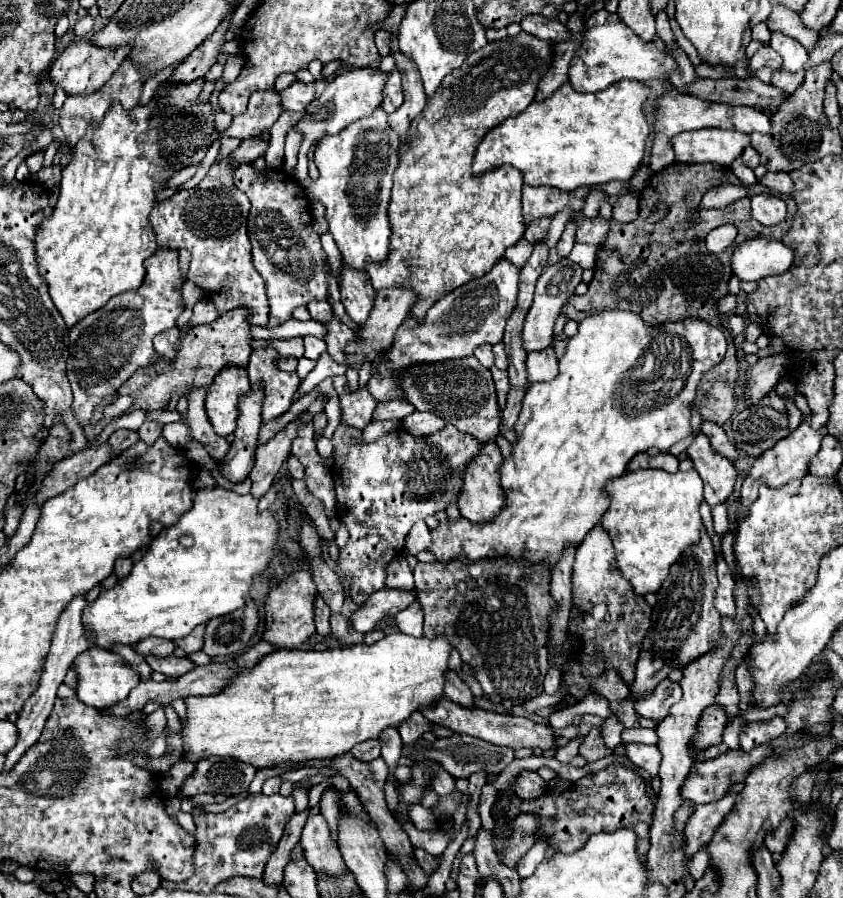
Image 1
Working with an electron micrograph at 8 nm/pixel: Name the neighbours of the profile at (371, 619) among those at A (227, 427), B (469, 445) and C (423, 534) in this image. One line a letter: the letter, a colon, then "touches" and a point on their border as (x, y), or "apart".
A: apart
B: touches (370, 594)
C: apart

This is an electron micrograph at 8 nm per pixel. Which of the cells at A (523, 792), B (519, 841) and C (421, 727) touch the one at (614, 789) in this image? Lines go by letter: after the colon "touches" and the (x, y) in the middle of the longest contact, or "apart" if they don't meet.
A: touches (529, 799)
B: touches (532, 813)
C: apart

